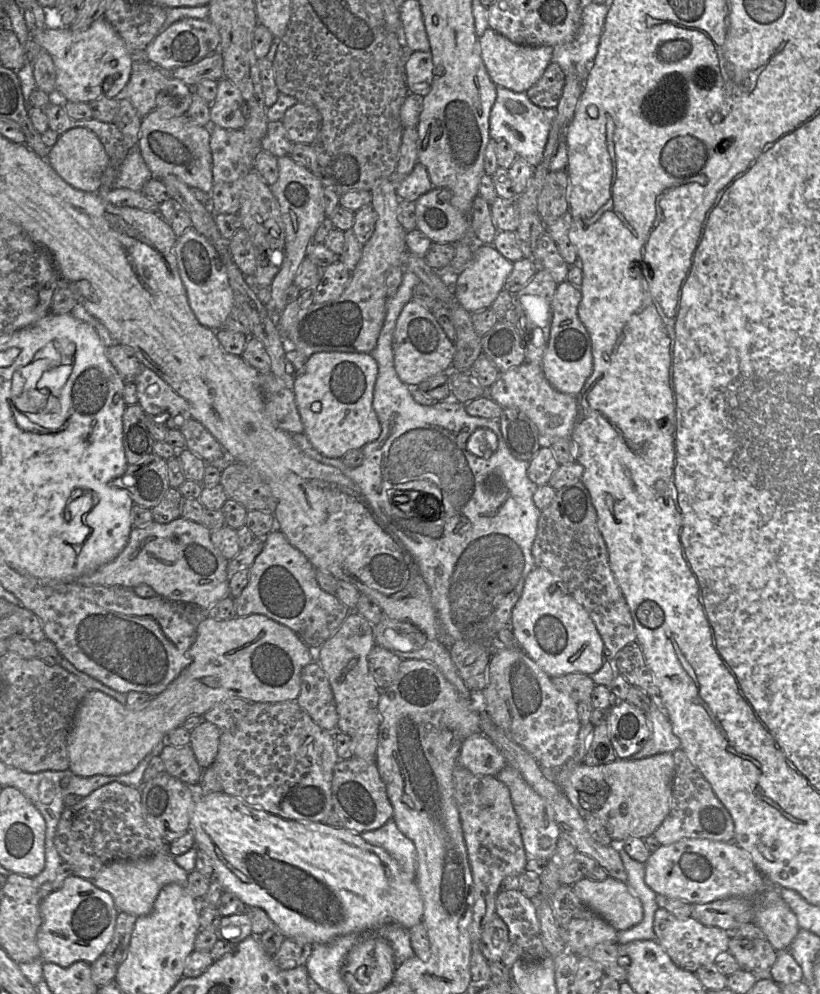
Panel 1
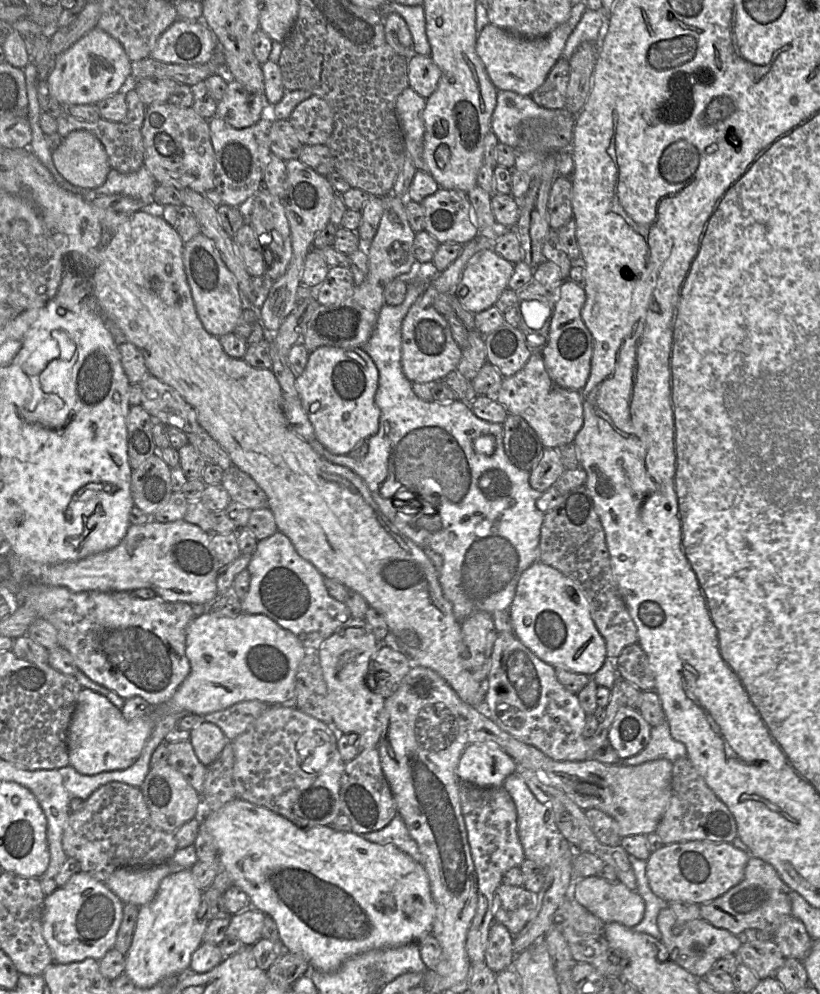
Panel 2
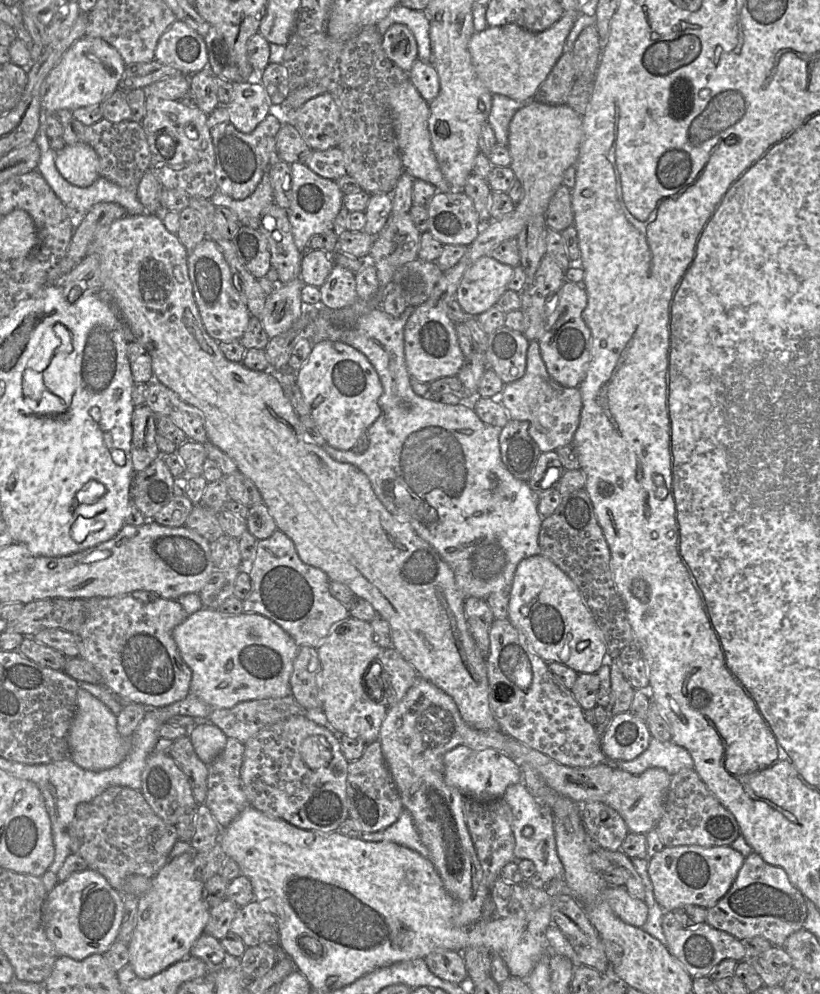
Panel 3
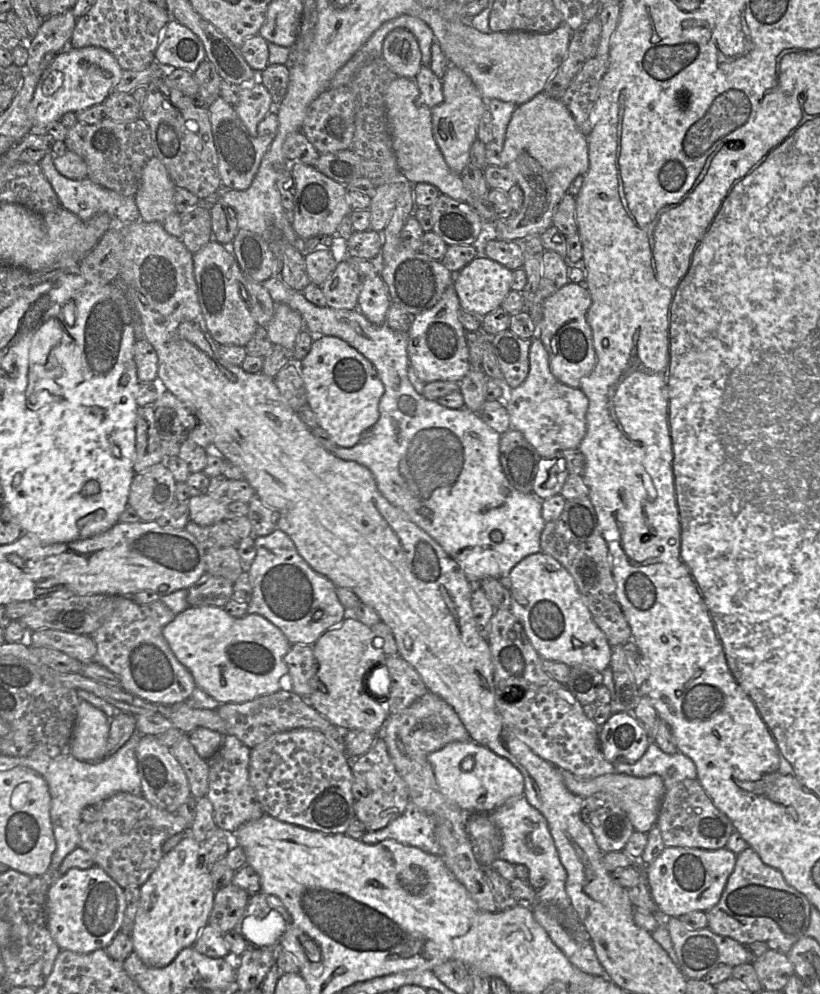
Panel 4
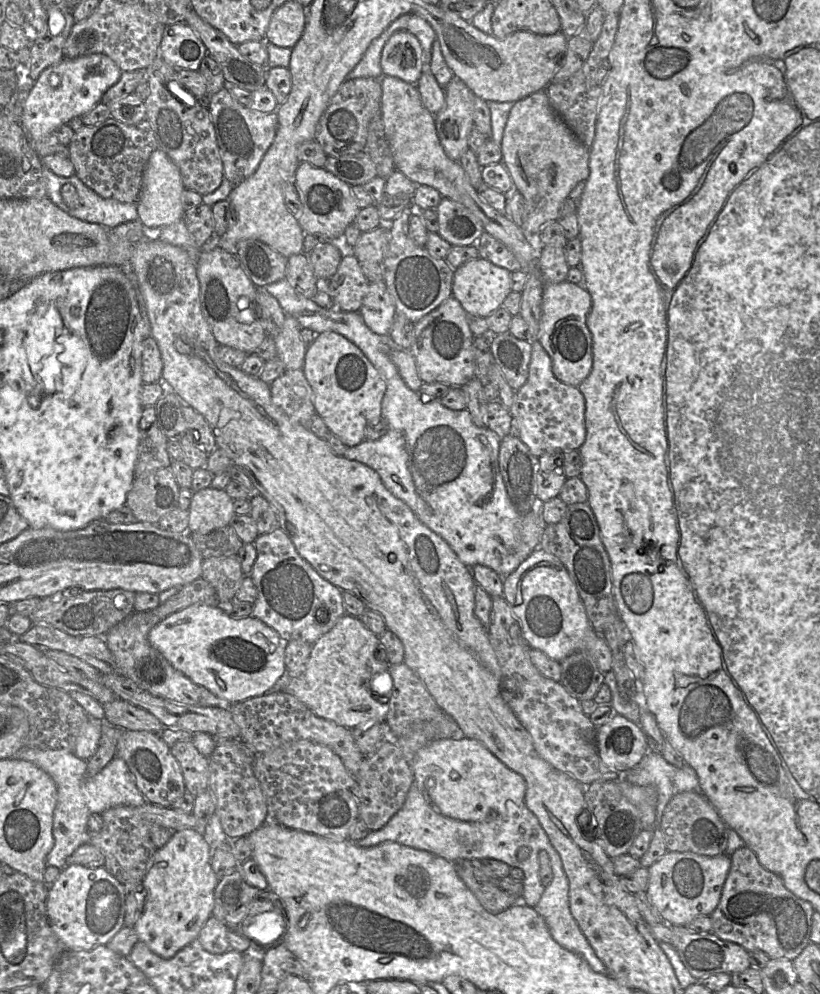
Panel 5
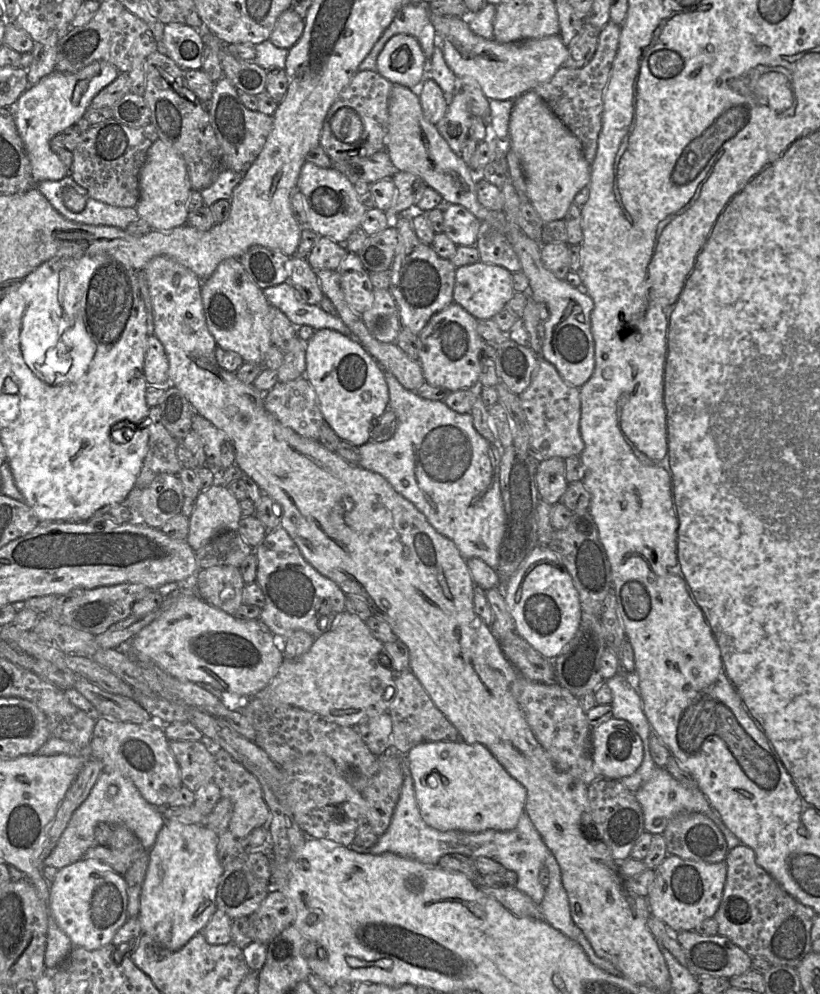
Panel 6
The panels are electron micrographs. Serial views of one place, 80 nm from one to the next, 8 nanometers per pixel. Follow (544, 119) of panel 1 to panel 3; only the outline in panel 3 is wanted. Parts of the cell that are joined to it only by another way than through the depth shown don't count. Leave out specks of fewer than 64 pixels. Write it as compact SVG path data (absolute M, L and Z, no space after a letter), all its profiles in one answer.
M501 94L492 95L492 106L487 122L494 131L497 144L505 147L508 146L510 122L515 113L526 103L513 100Z

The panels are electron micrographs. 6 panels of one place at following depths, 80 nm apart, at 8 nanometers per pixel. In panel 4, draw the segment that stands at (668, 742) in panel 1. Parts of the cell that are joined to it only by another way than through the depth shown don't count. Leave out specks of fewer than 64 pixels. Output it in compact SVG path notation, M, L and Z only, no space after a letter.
M654 741L636 762L618 762L614 766L615 772L634 777L657 774L663 779L666 790L682 780L697 779L696 766L690 758L680 752L666 754Z

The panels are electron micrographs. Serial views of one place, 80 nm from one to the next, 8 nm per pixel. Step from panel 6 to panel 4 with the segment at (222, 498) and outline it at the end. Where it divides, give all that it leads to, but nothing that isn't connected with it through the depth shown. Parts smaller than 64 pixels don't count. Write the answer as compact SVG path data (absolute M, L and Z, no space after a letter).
M207 493L188 500L190 520L200 526L209 526L224 521L229 512L226 499L214 499Z

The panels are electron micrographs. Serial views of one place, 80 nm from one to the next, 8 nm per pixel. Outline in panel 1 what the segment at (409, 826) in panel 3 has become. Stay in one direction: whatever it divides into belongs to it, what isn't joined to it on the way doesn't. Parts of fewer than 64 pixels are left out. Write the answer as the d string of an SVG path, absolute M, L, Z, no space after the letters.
M393 818L377 830L362 832L360 836L367 843L385 849L398 862L407 879L415 880L417 856L415 845L400 832Z

